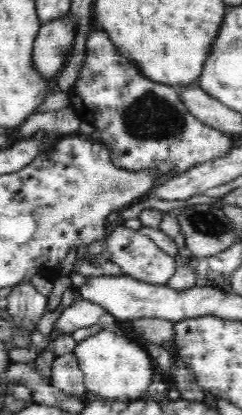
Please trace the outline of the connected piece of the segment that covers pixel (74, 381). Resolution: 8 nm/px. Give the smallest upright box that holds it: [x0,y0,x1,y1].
[48,352,86,397]

